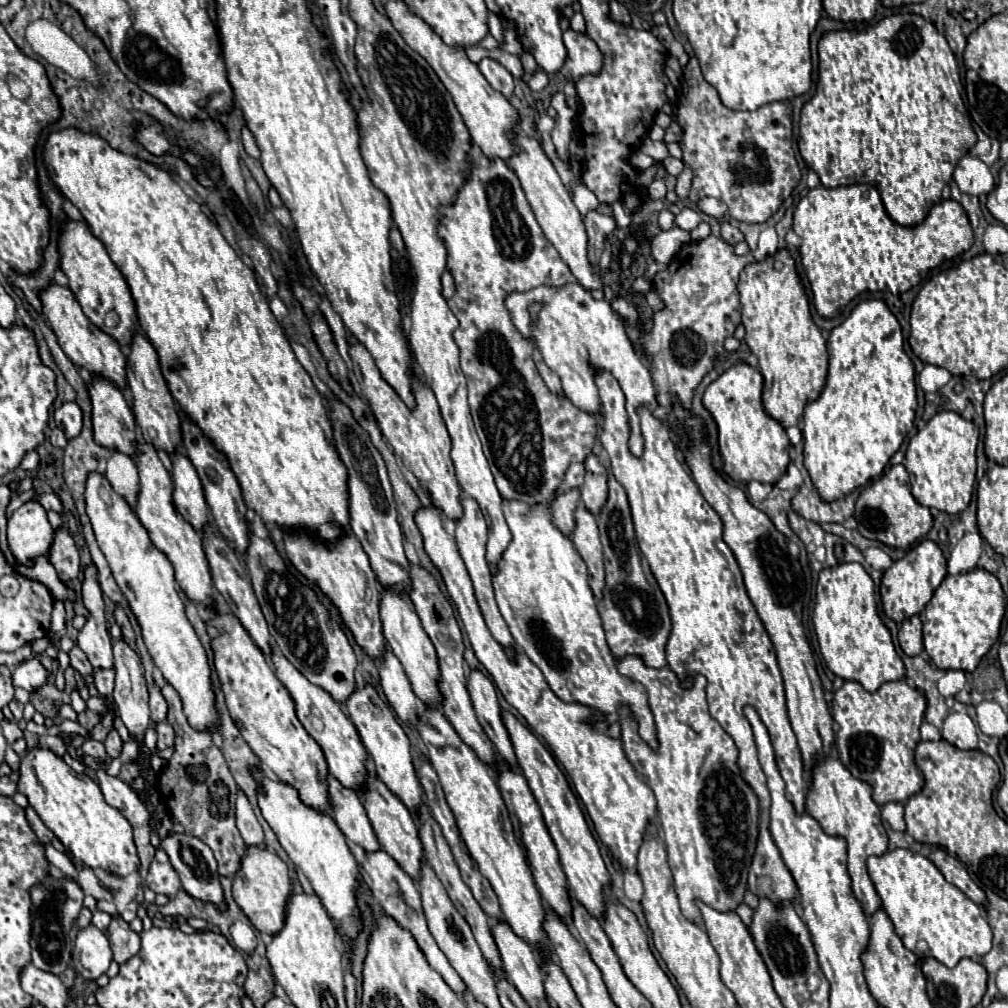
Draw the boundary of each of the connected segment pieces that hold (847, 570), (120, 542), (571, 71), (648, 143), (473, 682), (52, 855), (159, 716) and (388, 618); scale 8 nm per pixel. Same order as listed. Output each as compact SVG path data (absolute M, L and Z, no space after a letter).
M842 563L838 567L822 569L816 585L812 621L822 657L836 677L856 681L866 691L876 691L882 683L904 679L904 663L894 651L890 631L876 611L874 583L860 563Z
M88 473L86 479L86 515L90 517L96 541L108 559L112 575L124 593L132 613L136 615L148 653L164 679L180 693L184 713L194 729L216 725L214 693L210 685L210 667L204 647L200 645L190 621L184 615L184 605L176 593L174 569L168 557L150 541L146 529L138 521L130 503L114 491L102 473Z
M566 29L562 35L562 41L568 51L564 65L560 69L564 77L572 77L576 81L586 73L600 71L602 55L592 39L588 39L584 33L574 33L572 29Z
M648 137L642 141L640 151L646 153L646 155L650 155L650 157L654 157L654 159L658 159L658 161L662 161L664 157L668 157L666 143L664 143L664 141L652 141L652 139L648 139Z
M470 669L468 675L468 693L478 717L478 723L482 725L484 733L490 737L490 741L494 743L498 755L518 771L516 767L516 757L514 757L514 749L508 737L508 731L502 723L502 715L500 715L500 705L496 699L496 689L494 683L478 669Z
M46 845L46 857L48 857L48 861L50 861L52 865L56 865L66 877L70 877L74 883L78 883L78 871L76 871L76 867L72 865L72 861L70 861L64 853L56 851L52 845Z
M152 685L150 687L150 719L158 723L158 721L166 721L166 715L168 715L168 705L160 695L158 685Z
M382 589L380 591L380 617L382 617L382 627L384 627L384 639L390 645L392 653L400 659L414 693L424 701L424 705L428 707L438 707L438 659L436 659L436 651L434 645L430 641L430 637L424 633L422 623L414 611L414 607L410 605L410 601L400 595L394 589Z

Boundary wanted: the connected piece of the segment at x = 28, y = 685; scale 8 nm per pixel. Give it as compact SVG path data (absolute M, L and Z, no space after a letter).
M32 657L28 661L22 661L16 667L16 671L12 673L12 679L14 679L14 687L22 687L32 693L34 689L40 689L48 683L50 673L42 667L38 657Z

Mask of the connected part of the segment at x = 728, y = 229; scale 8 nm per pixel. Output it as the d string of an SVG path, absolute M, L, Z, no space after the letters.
M724 221L722 223L722 239L728 241L730 245L736 245L736 243L740 243L744 239L744 235L742 235L742 231L738 227L734 227L732 223Z

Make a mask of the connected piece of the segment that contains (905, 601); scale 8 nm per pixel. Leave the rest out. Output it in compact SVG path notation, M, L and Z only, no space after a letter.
M928 539L918 543L902 559L894 561L892 567L888 567L882 575L880 599L882 599L884 613L896 623L902 623L902 621L910 619L912 615L922 613L926 603L932 599L936 587L942 583L944 577L946 577L946 559L944 559L940 547Z

